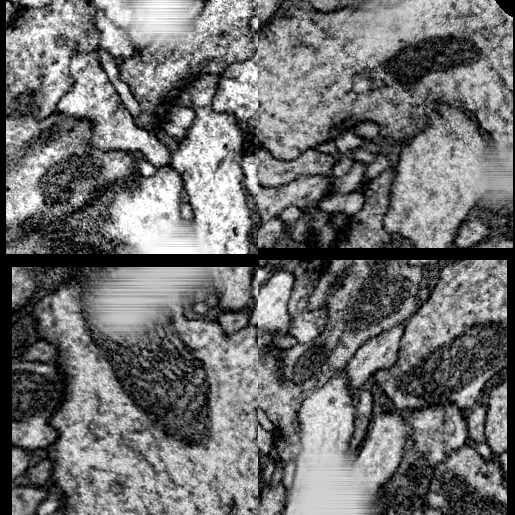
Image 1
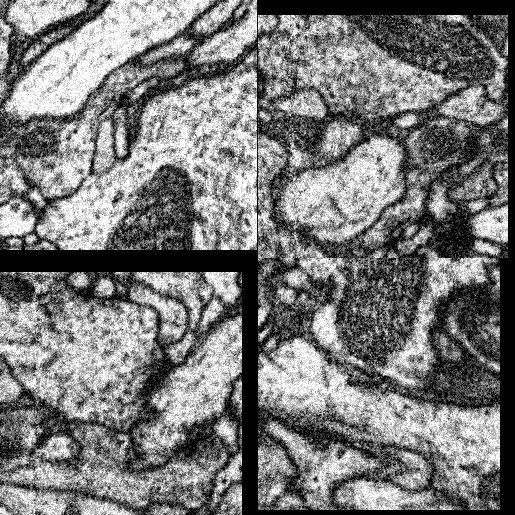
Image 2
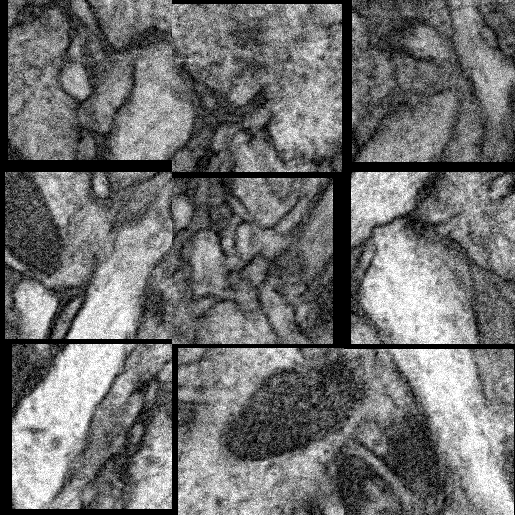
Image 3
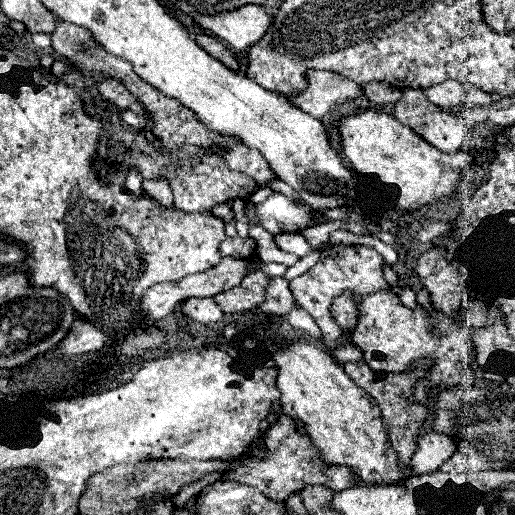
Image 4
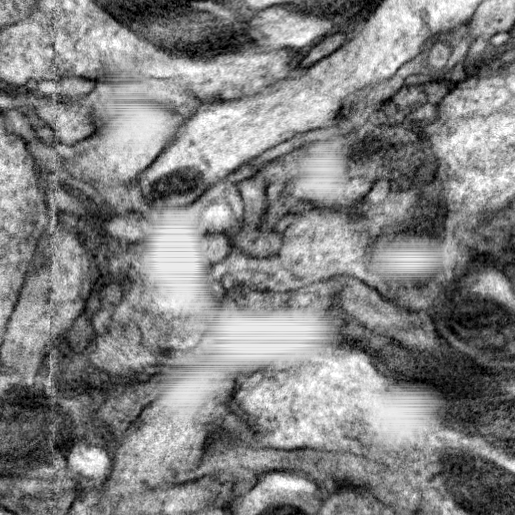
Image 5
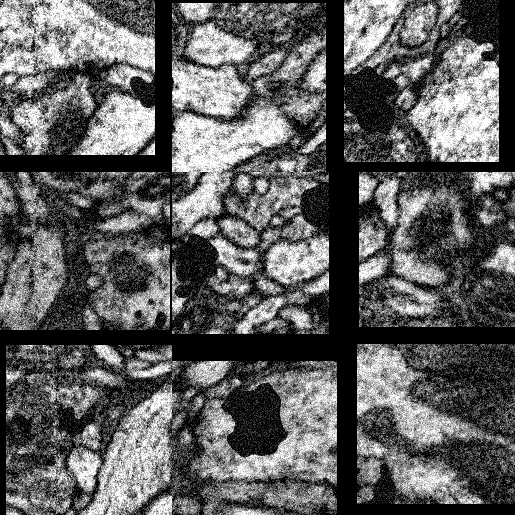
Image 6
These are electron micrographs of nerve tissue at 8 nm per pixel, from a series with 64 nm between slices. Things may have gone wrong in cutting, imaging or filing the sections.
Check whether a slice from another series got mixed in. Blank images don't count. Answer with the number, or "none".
none

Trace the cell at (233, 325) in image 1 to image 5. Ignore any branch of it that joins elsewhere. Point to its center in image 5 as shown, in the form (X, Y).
(259, 243)

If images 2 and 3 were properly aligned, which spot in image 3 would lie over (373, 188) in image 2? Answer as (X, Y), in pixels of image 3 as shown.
(163, 133)

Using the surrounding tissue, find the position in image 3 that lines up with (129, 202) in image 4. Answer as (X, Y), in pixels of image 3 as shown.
(228, 397)

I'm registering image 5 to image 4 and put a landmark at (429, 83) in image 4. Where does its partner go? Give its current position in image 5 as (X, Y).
(89, 77)

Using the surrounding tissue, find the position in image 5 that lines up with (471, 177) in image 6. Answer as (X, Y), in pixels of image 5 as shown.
(458, 199)

